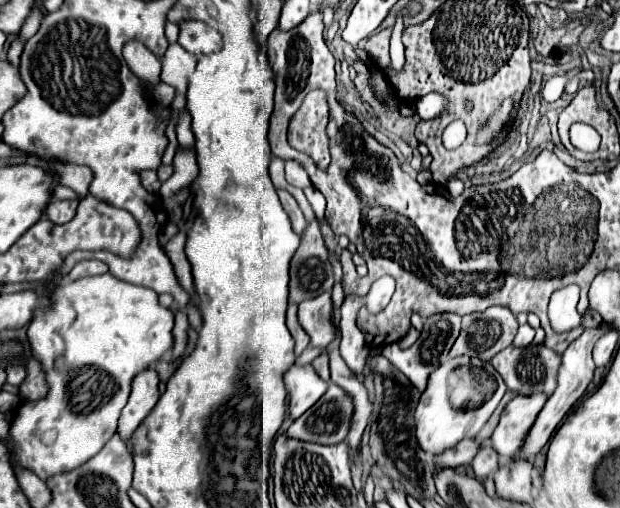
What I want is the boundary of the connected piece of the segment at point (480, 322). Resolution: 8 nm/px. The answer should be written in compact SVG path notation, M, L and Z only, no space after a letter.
M495 305L481 313L463 315L461 333L449 355L483 355L483 359L491 359L501 349L513 345L515 335L515 315L507 307Z

